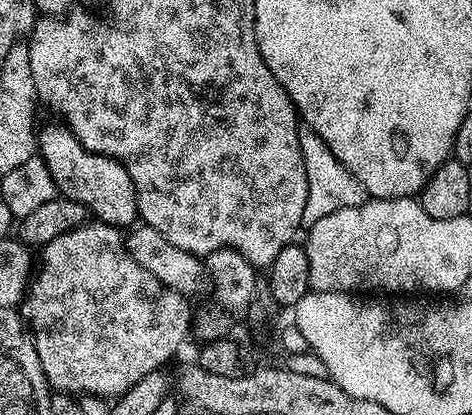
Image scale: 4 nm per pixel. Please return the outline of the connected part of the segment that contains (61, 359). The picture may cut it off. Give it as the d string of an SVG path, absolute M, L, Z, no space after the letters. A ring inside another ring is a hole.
M84 224L78 229L73 229L52 239L47 245L41 246L42 262L39 265L37 262L36 272L27 288L26 296L20 302L20 316L25 321L30 336L34 339L36 355L40 359L40 367L46 376L46 384L50 386L51 390L71 395L117 399L150 372L156 372L168 366L166 364L177 355L178 348L186 341L186 336L192 333L192 325L190 329L191 302L187 298L181 297L176 291L169 289L164 283L160 283L160 279L156 279L156 275L152 275L152 271L148 271L144 267L140 267L140 263L136 263L136 259L132 259L123 248L124 237L123 234L118 234L121 232L117 228L99 228L97 224L94 224L95 226L93 224Z

